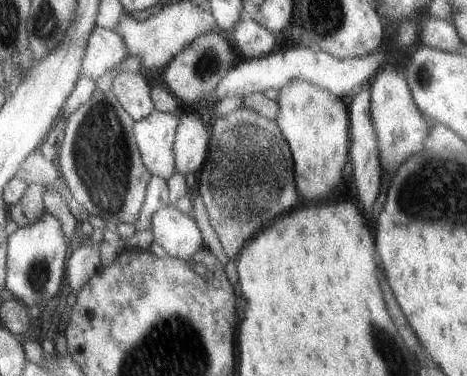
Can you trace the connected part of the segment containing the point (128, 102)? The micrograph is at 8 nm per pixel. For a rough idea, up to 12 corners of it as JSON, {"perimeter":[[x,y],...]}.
{"perimeter":[[119,73],[110,89],[135,122],[155,110],[152,81]]}

